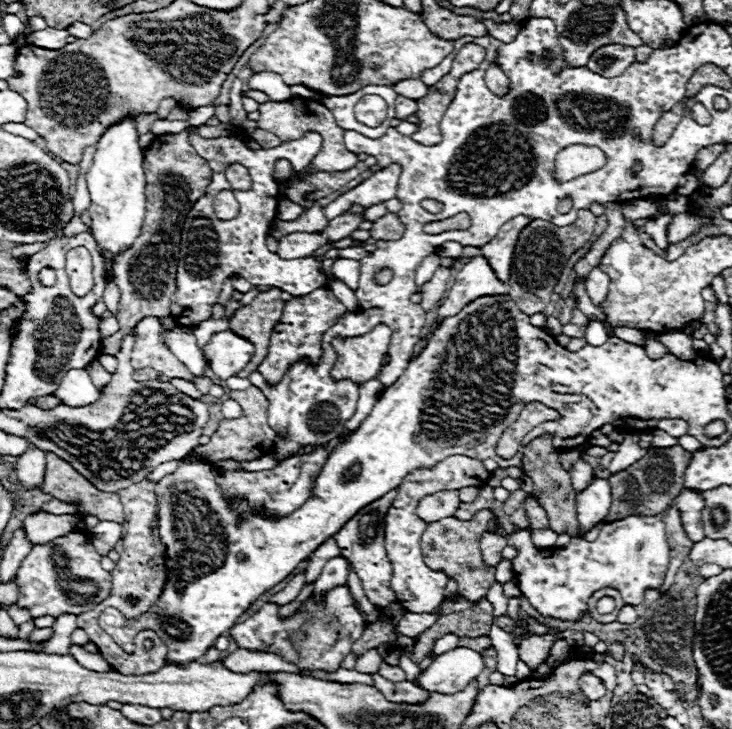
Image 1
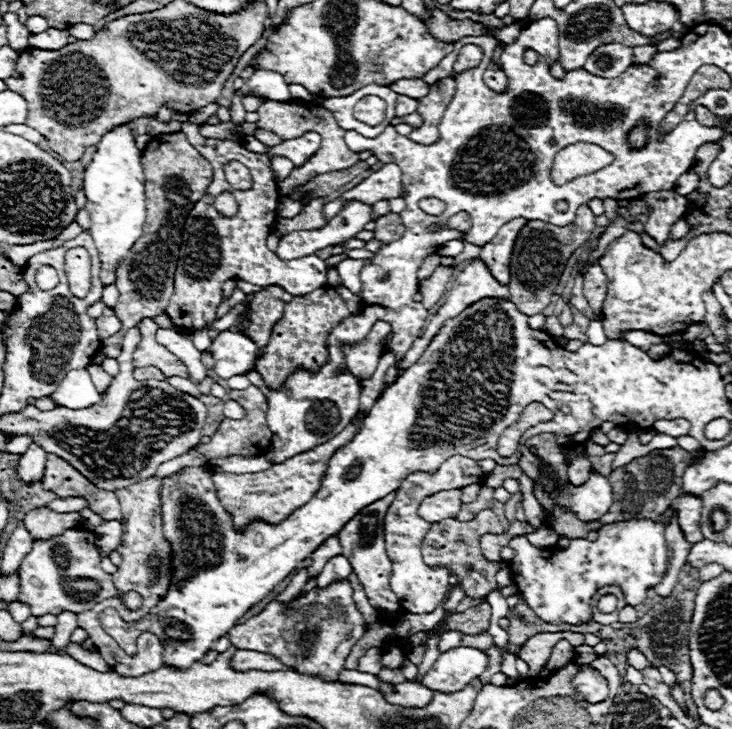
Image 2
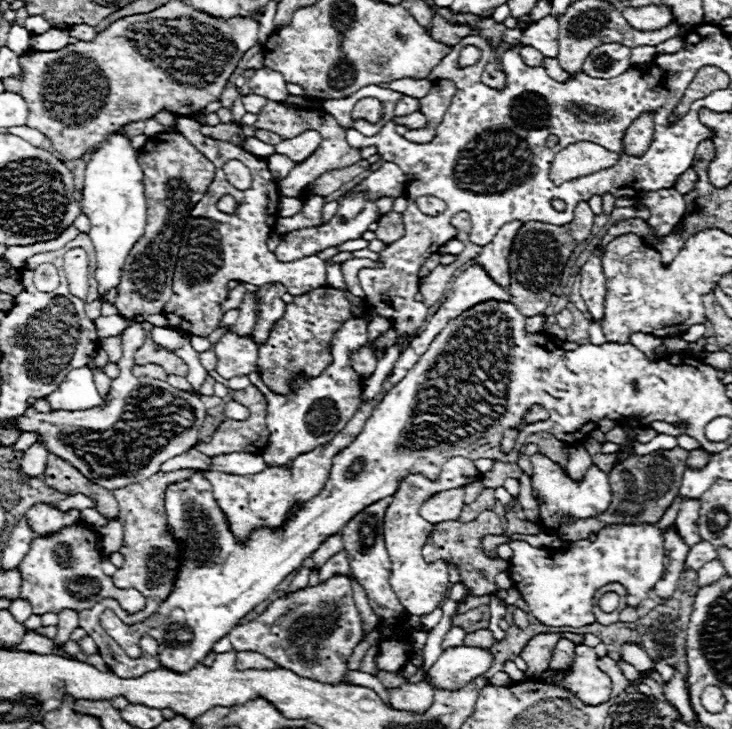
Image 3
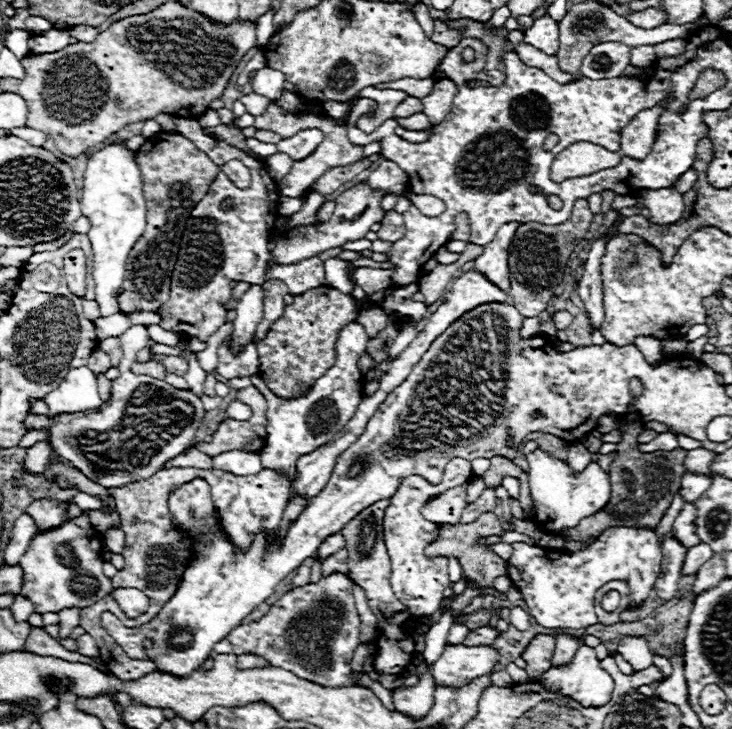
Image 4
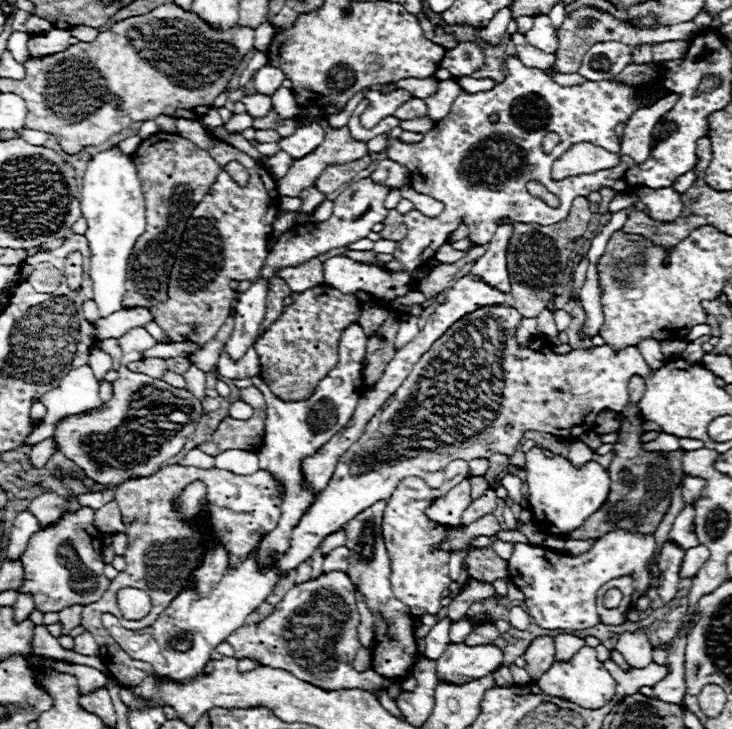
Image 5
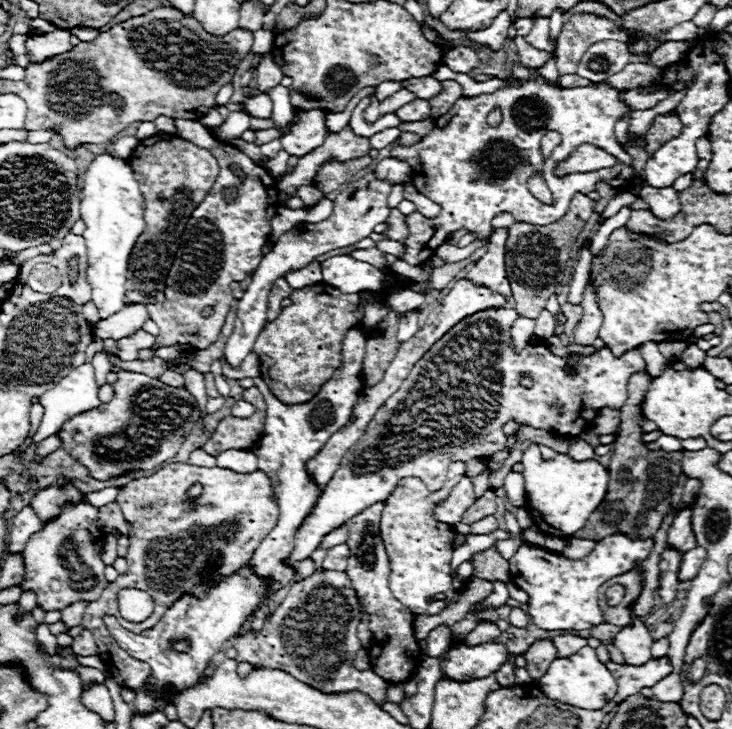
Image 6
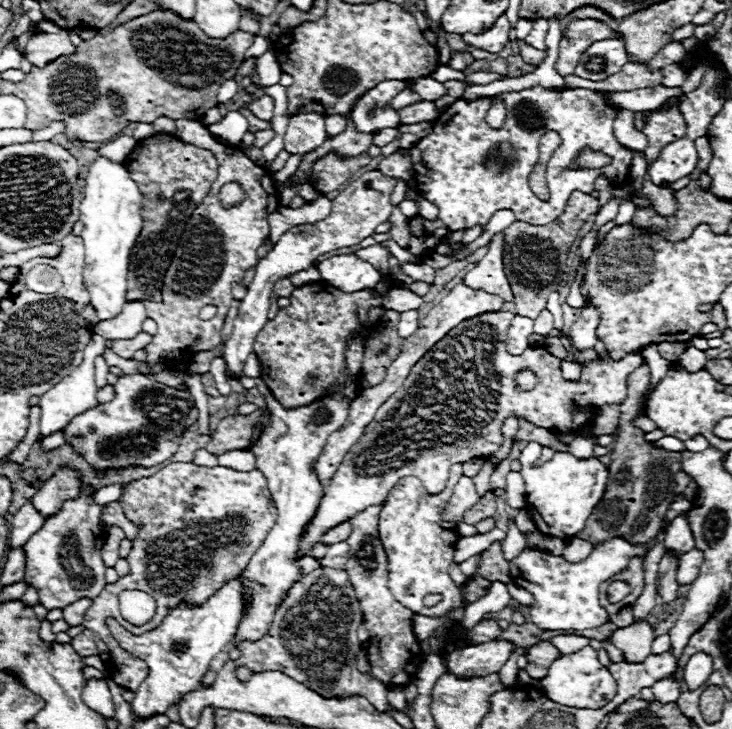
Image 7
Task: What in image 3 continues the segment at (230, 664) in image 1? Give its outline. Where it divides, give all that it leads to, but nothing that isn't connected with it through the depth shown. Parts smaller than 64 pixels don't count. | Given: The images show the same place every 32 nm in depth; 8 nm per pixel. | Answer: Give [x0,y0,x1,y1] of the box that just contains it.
[236,652,278,670]

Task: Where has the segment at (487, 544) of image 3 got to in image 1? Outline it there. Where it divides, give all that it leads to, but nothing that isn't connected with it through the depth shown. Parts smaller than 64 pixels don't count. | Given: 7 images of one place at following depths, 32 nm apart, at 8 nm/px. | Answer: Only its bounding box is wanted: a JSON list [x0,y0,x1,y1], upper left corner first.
[480,532,506,566]

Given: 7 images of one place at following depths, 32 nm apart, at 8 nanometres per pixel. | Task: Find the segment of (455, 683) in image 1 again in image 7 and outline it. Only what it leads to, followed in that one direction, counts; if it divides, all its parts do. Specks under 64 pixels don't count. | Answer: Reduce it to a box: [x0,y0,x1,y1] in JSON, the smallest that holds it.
[448,640,514,676]

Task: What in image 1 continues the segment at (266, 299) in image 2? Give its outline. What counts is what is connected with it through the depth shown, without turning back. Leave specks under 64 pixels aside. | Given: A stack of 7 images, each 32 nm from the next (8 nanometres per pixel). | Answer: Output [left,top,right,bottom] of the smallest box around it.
[230,288,284,376]

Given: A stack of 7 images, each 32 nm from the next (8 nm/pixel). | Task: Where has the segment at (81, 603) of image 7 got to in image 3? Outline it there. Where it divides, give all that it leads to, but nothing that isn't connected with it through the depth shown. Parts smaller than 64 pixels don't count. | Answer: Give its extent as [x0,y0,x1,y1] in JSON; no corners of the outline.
[54,610,78,646]

